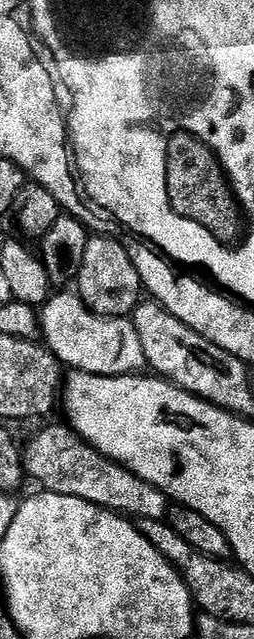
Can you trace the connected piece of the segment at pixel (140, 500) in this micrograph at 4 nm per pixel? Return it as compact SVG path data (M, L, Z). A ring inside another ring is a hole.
M69 424L50 425L42 429L27 445L24 445L24 464L29 480L39 481L41 488L48 493L59 493L76 499L84 499L112 513L120 513L130 519L163 520L168 513L168 499L152 483L140 479L131 469L125 469L111 457L105 457L100 451L93 449L83 437L79 437Z

